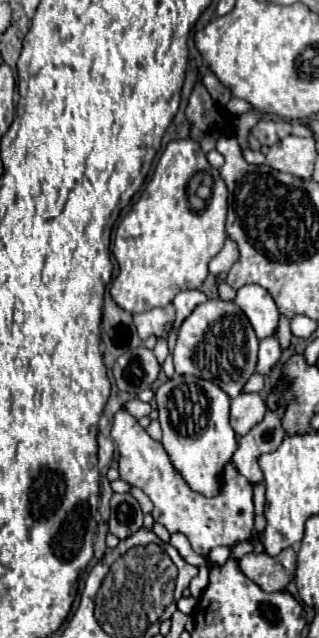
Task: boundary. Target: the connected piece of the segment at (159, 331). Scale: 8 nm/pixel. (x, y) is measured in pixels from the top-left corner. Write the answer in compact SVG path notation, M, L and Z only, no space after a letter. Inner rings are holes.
M169 304L165 308L153 308L149 312L141 312L141 314L133 316L133 322L137 326L141 340L147 340L149 336L163 340L167 336L167 324L173 320L175 320L173 304Z

